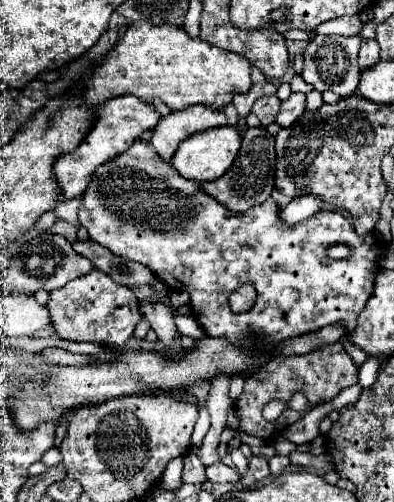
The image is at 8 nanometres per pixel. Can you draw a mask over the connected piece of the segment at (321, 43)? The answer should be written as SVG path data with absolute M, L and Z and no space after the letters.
M317 35L313 41L309 41L305 49L305 69L301 77L313 85L319 93L333 91L339 97L349 97L359 85L359 65L357 65L357 53L361 45L361 35L355 37L341 37L341 35Z

